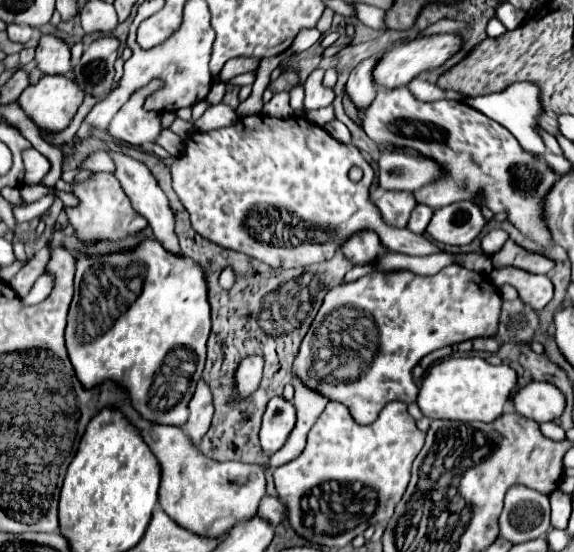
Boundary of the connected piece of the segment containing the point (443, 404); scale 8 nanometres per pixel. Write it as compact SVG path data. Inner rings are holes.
M452 357L432 365L430 373L422 381L416 403L430 419L490 423L494 417L502 415L516 385L518 375L510 365L490 365L480 357Z

